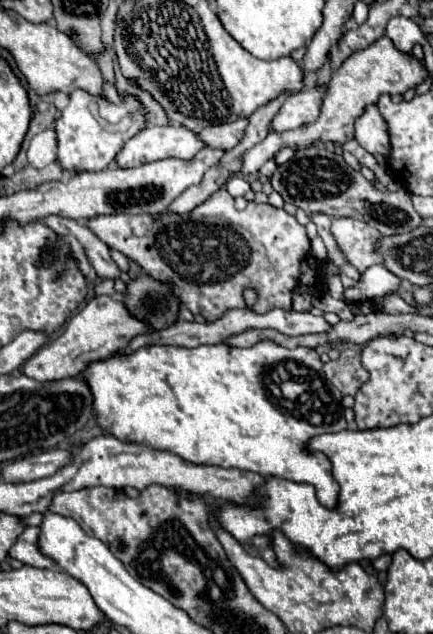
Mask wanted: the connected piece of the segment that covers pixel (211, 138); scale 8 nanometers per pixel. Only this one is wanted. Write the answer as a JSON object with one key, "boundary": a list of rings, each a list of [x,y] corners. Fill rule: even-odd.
{"boundary":[[[239,118],[239,120],[231,122],[231,124],[209,126],[207,130],[199,132],[199,138],[203,138],[207,148],[229,150],[229,148],[233,148],[243,138],[245,126],[247,126],[247,118]]]}

